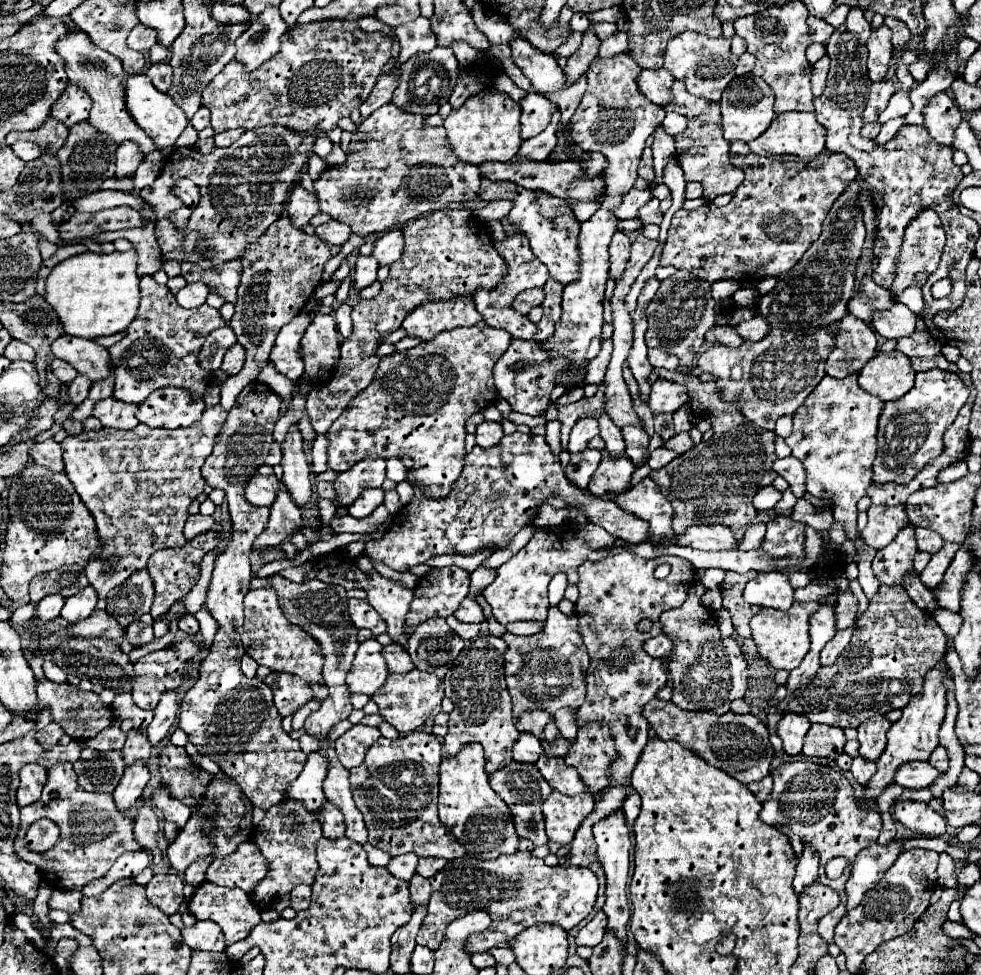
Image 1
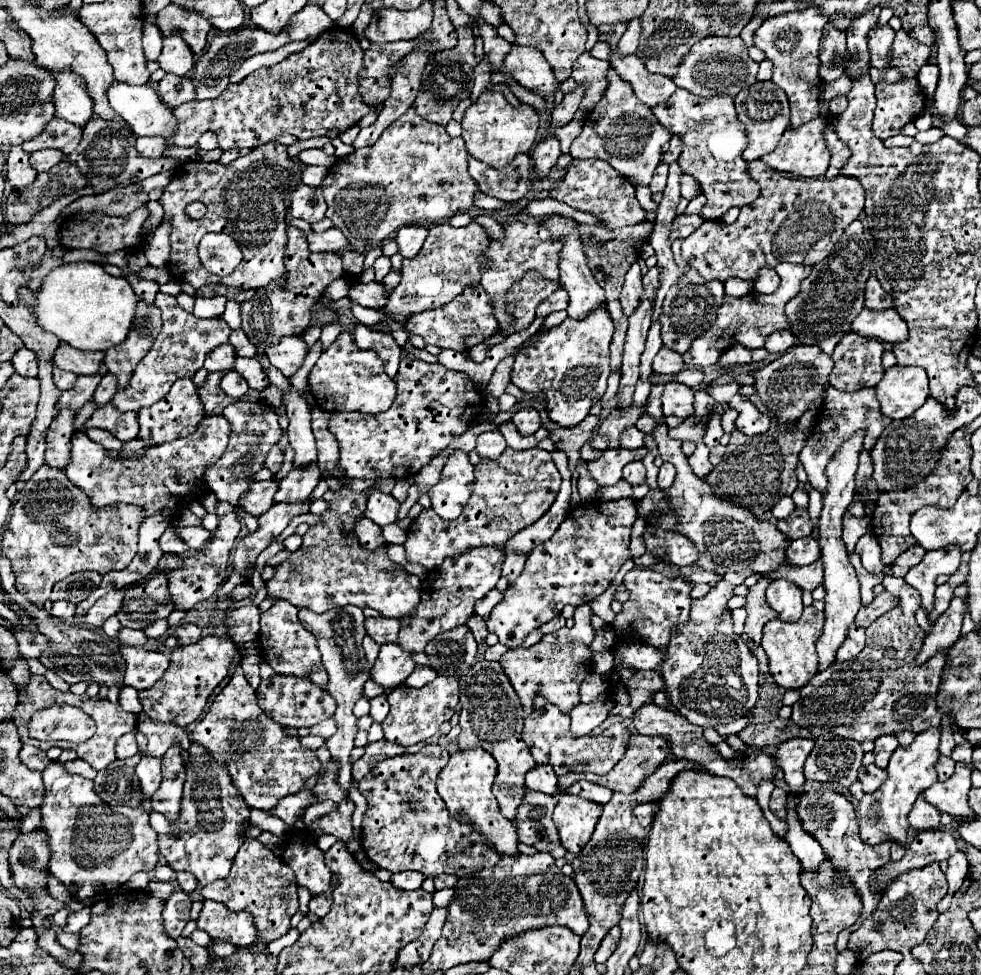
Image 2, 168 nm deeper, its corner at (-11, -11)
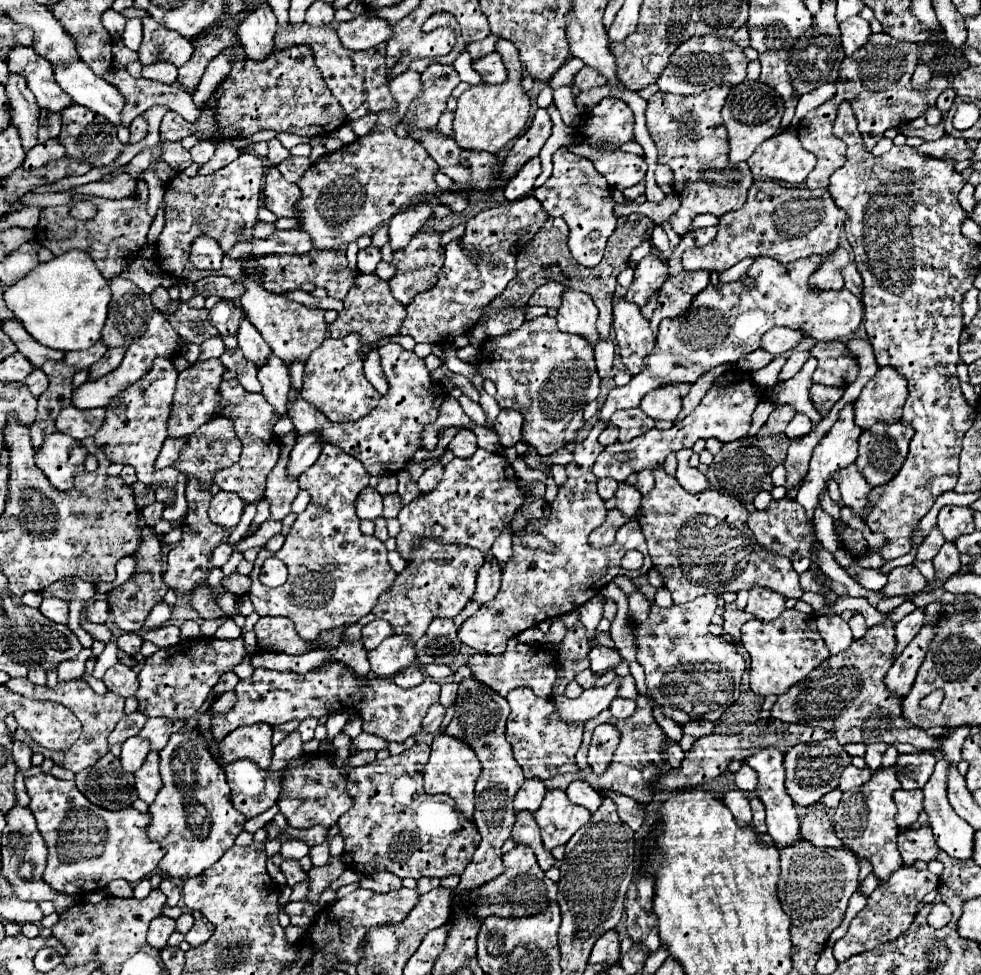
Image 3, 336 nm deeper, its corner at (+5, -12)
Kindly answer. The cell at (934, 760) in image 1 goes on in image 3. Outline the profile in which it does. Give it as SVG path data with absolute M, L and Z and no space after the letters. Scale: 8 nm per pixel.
M914 752L914 754L902 754L896 760L896 772L898 780L904 790L924 788L928 782L932 770L934 770L936 758L928 752Z

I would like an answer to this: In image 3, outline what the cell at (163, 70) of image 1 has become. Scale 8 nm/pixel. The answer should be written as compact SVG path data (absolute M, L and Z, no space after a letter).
M112 68L102 76L112 86L120 88L126 106L120 114L120 124L128 126L138 114L146 112L154 104L170 106L184 120L192 122L200 118L200 110L192 104L192 96L178 84L160 84L146 78L132 78L124 68Z

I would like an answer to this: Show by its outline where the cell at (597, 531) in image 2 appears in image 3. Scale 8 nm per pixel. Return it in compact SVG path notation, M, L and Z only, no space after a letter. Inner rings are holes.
M602 420L594 424L588 438L582 444L576 444L574 450L574 462L566 466L566 482L560 486L560 492L552 504L544 506L544 514L538 520L530 520L524 526L526 530L536 530L544 534L548 540L554 542L556 552L546 554L542 550L530 550L520 544L518 534L514 534L514 554L508 564L502 568L502 586L496 594L496 598L488 604L484 604L474 616L470 616L458 630L458 638L474 648L480 654L500 654L506 650L506 642L524 632L526 628L532 628L540 624L542 620L562 616L568 612L578 610L584 602L592 600L600 590L614 580L618 574L628 578L638 578L646 574L652 568L652 560L646 550L644 534L640 532L640 526L636 520L628 522L624 528L616 532L616 544L606 548L592 548L588 544L588 534L600 526L606 518L604 500L600 500L596 492L596 476L592 474L592 466L596 462L596 456L604 450L604 446L598 442L600 432L606 428ZM628 550L640 550L644 554L644 568L640 570L624 570L620 566L620 560L624 552Z

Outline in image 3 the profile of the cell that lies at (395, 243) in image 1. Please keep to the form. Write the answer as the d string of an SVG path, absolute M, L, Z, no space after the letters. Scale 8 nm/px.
M418 204L404 212L398 212L390 220L390 246L392 250L404 248L416 232L424 226L424 222L432 216L432 208L428 204Z

